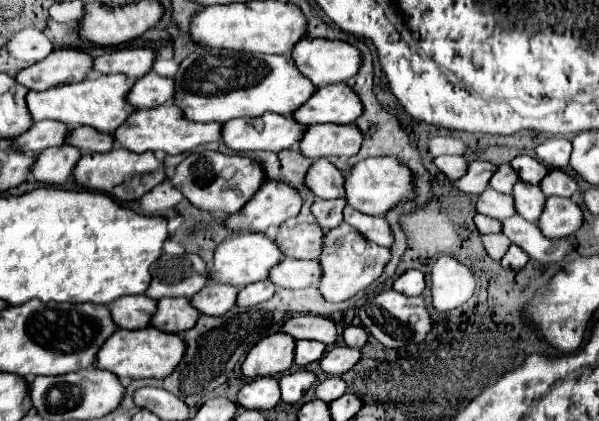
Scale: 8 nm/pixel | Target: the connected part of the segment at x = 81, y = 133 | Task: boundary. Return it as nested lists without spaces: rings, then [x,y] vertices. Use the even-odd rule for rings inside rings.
[[[85,127],[73,129],[65,143],[79,147],[83,153],[91,153],[91,151],[105,153],[115,147],[115,139],[111,133],[97,133],[97,129],[85,129]]]

